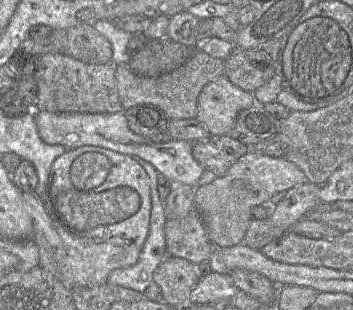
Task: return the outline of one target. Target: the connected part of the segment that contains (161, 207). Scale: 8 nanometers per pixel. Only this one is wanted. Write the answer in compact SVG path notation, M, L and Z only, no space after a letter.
M132 156L146 171L150 179L150 229L137 262L129 267L113 270L107 282L144 293L153 282L157 267L167 258L164 225L167 220L165 202L159 197L157 183L160 174L150 163Z

